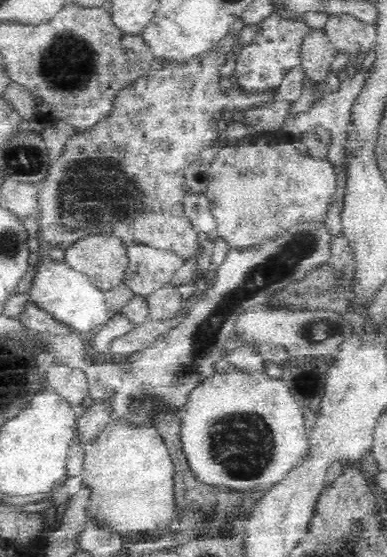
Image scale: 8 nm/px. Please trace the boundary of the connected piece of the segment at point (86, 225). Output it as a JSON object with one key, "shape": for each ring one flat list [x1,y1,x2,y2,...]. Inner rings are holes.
{"shape":[[228,31,221,39,207,51,199,55,190,57,188,60,173,60,154,56,153,61,148,65,145,74,140,75,134,82,122,87,116,95,115,101,108,109,105,119,100,119,99,123,87,129,76,131,65,144,61,155,54,160,50,160,50,168,47,177,39,185,38,210,36,214,39,223,39,233,48,243,59,243,66,248,70,243,84,235,91,235,95,232,113,232,124,240,126,245,143,244,156,248,167,248,177,252,179,256,185,259,191,259,197,253,197,231,190,224,190,221,182,214,182,201,190,188,185,183,183,171,191,164,199,161,199,153,204,149,213,147,222,135,219,134,218,114,226,109,227,96,225,91,219,86,220,68,231,55,237,55,243,49,243,43,239,39,239,32]]}

